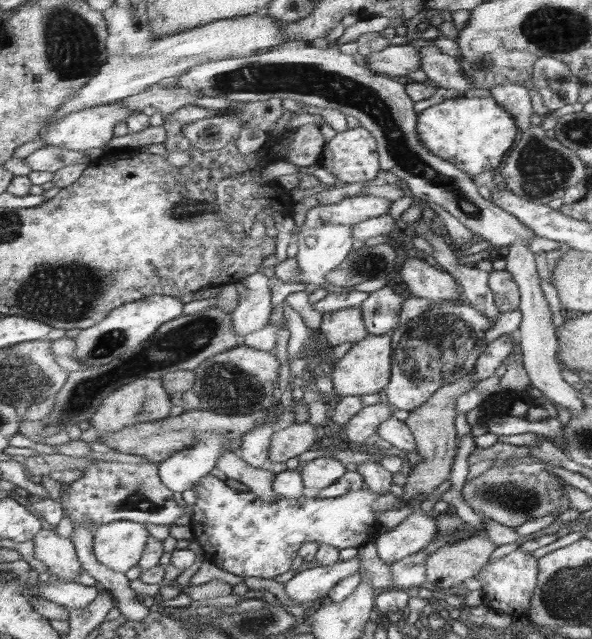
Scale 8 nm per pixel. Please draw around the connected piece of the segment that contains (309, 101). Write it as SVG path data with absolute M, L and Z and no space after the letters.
M305 41L287 42L279 46L277 50L261 52L249 56L249 58L229 58L219 62L209 62L195 66L187 74L175 77L175 88L189 89L193 92L201 91L203 97L222 97L243 103L252 103L256 101L290 98L305 109L316 110L317 108L331 108L339 110L348 116L355 117L360 122L360 127L364 127L377 138L379 142L381 168L389 171L402 180L405 180L414 198L419 198L424 202L434 202L447 210L452 216L456 217L465 227L475 234L491 242L491 245L509 247L514 242L520 240L533 240L536 232L530 229L516 215L506 211L504 207L497 206L493 201L485 200L473 178L455 166L448 159L441 158L433 154L420 141L419 131L419 113L416 110L416 103L409 97L407 85L402 80L393 80L381 74L373 73L366 66L359 66L353 56L343 54L339 46L330 47L325 50L319 50Z

